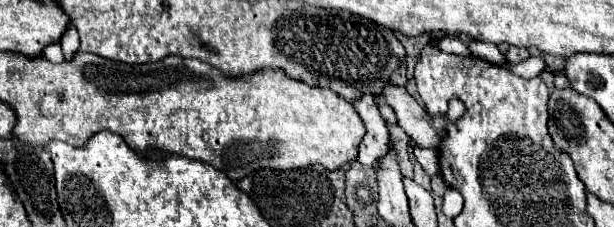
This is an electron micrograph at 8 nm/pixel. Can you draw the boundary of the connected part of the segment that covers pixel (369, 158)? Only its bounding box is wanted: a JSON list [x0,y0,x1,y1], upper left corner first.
[355,93,391,167]

